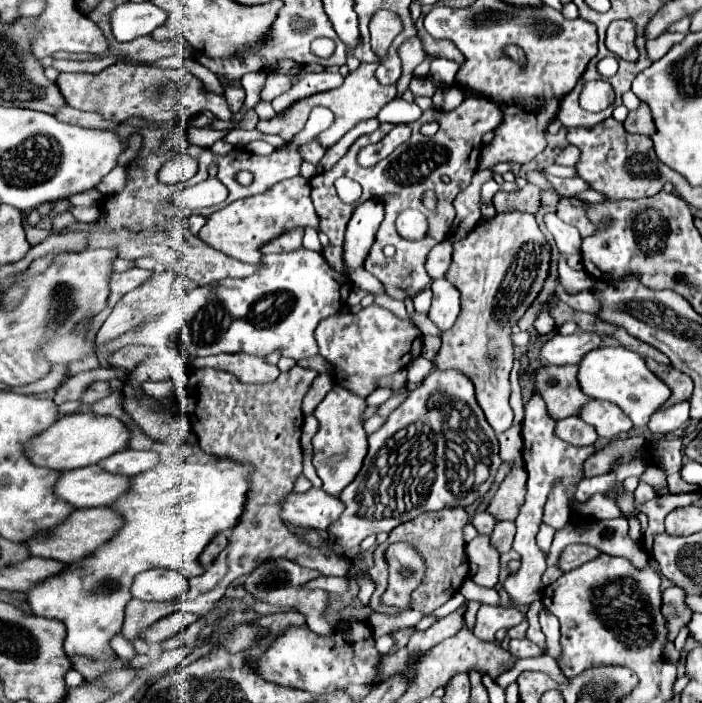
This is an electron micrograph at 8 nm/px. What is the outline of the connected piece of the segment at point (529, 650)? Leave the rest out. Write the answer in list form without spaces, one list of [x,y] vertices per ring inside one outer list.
[[[522,638],[522,640],[510,640],[510,652],[518,658],[530,658],[530,656],[538,656],[542,650],[528,638]]]

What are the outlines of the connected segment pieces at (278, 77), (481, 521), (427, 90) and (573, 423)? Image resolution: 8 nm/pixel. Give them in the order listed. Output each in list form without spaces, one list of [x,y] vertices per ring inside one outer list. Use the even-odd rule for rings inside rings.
[[[268,74],[266,76],[266,82],[260,90],[260,98],[262,100],[274,100],[276,96],[284,94],[286,90],[290,90],[290,78],[284,76],[284,74]]]
[[[478,510],[476,516],[472,518],[472,526],[478,530],[478,534],[488,534],[494,528],[496,520],[486,512],[486,510]]]
[[[414,78],[410,82],[410,90],[414,96],[432,96],[434,94],[434,84],[428,78]]]
[[[570,416],[570,418],[564,418],[558,422],[558,428],[556,428],[556,434],[574,444],[574,446],[590,446],[596,442],[598,434],[594,430],[594,426],[588,426],[582,418],[578,416]]]

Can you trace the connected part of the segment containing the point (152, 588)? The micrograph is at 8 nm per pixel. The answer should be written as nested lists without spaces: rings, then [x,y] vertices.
[[[152,568],[134,578],[132,596],[140,600],[176,600],[188,590],[188,580],[168,568]]]

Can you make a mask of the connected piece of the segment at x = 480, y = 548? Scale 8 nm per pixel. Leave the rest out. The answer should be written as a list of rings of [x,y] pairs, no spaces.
[[[476,536],[466,544],[468,562],[478,566],[478,572],[472,580],[480,586],[494,588],[498,582],[498,568],[500,568],[500,554],[490,546],[490,536]]]

